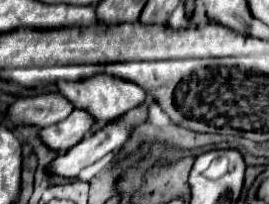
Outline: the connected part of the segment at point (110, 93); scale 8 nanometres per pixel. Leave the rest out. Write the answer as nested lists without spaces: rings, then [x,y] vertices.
[[[94,76],[90,80],[82,80],[82,82],[60,82],[58,84],[60,92],[70,100],[70,104],[78,110],[86,110],[92,118],[106,118],[106,120],[116,120],[120,116],[124,116],[126,112],[130,112],[136,106],[142,106],[148,102],[148,94],[130,82],[118,80],[118,78],[110,78],[110,76]]]

